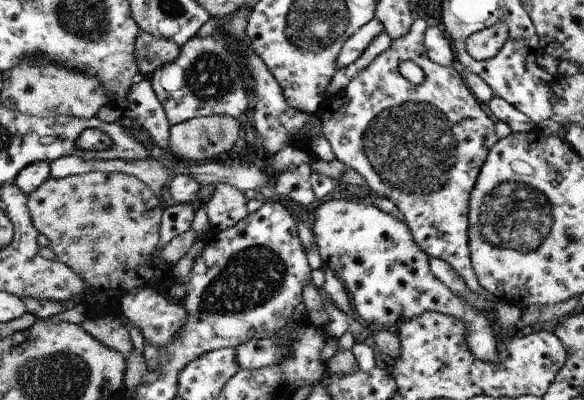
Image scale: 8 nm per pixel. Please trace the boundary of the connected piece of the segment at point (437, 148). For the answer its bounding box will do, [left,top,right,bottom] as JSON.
[314,18,498,305]

